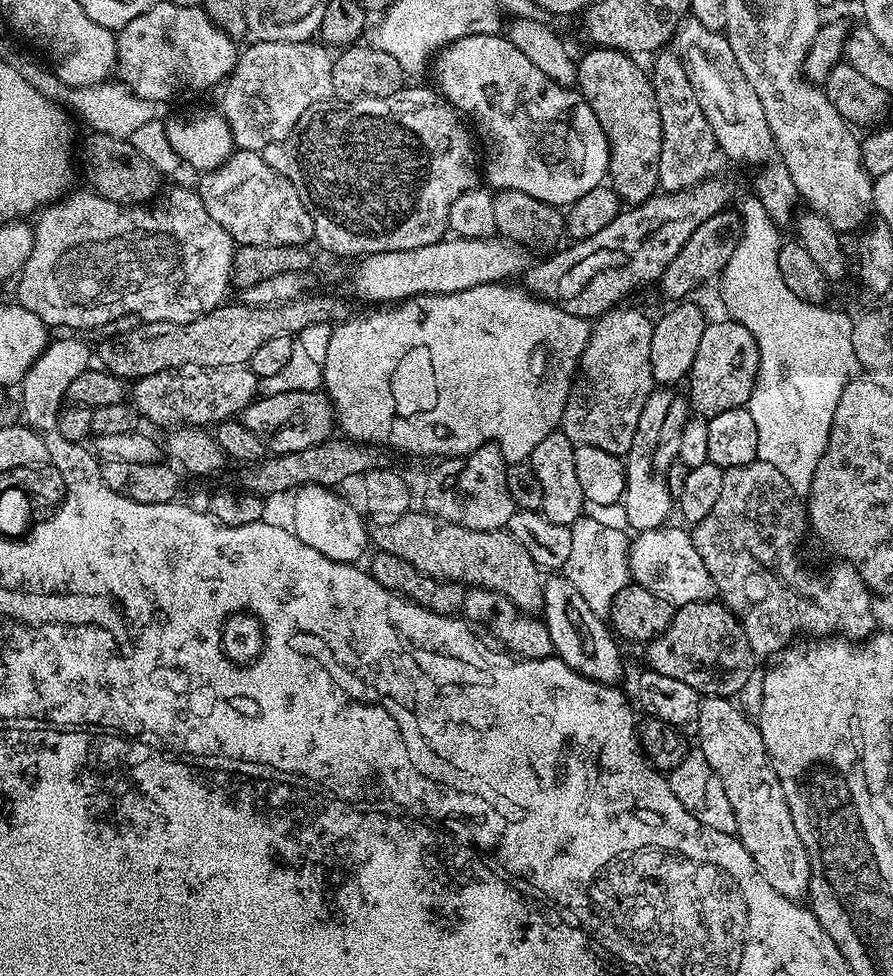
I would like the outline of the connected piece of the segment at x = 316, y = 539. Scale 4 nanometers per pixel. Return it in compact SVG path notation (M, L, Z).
M315 486L295 489L291 497L293 500L290 528L299 540L310 546L310 550L318 550L318 554L334 562L356 564L359 556L370 548L370 532L367 527L364 529L365 517L361 509L351 508L342 497L335 496L336 494L333 489Z

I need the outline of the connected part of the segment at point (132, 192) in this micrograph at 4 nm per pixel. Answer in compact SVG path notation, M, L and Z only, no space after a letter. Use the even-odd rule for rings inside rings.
M89 131L80 148L78 164L84 167L84 176L89 180L96 195L105 196L119 204L144 206L156 196L162 173L134 148L129 139L116 139L110 134Z

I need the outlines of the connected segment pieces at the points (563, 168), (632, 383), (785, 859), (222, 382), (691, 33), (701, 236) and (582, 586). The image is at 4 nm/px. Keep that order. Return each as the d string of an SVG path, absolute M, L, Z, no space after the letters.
M485 34L456 40L435 57L435 64L435 87L457 112L467 117L479 143L480 140L484 143L482 172L488 175L487 183L493 189L518 190L522 194L534 194L534 198L547 204L567 206L582 198L586 190L605 183L608 139L598 118L594 118L594 110L590 110L579 91L555 84L542 74L511 44L507 35Z
M628 306L604 313L592 324L586 350L578 361L576 379L560 419L560 428L570 442L594 446L612 455L624 457L630 450L642 406L654 390L650 370L650 338L653 321Z
M710 696L701 699L698 714L698 750L710 762L710 770L718 774L722 787L726 789L726 798L730 798L730 806L734 806L736 819L736 836L742 846L754 858L762 878L778 890L788 900L803 901L808 896L808 887L812 881L810 858L806 854L806 846L802 846L802 838L798 838L798 830L794 830L794 818L790 818L790 806L786 802L786 794L782 794L782 782L778 782L778 774L768 761L768 751L762 742L762 734L755 723L744 717L740 708L735 708L731 699L723 696Z
M214 366L213 368L182 368L170 372L159 372L149 376L141 376L130 388L130 403L141 417L144 416L152 424L168 424L167 426L215 426L221 420L239 417L246 406L250 406L258 396L258 377L252 373L251 367Z
M685 18L681 20L679 28L676 29L674 37L675 47L678 55L684 62L684 69L690 78L690 86L694 86L694 98L698 98L698 106L702 106L702 114L706 114L706 122L710 122L710 130L714 130L717 149L724 152L732 160L741 160L744 164L753 164L764 169L756 176L756 189L754 195L762 202L766 214L778 226L791 225L794 220L794 213L797 211L798 193L790 174L786 170L784 161L780 159L776 143L770 130L770 122L766 122L766 110L762 110L762 101L758 94L754 94L754 86L750 86L746 74L742 74L742 66L738 66L738 58L734 58L734 50L730 50L730 42L724 32L706 30L702 22Z
M736 210L719 212L714 214L714 218L702 222L702 226L698 226L694 234L690 234L686 246L678 250L674 262L670 262L670 266L666 266L666 270L660 276L658 289L660 288L661 294L668 302L680 302L691 297L688 295L703 282L704 276L719 277L724 271L726 262L734 258L734 250L738 250L743 229L744 221L740 219L739 211Z
M587 518L577 520L571 530L570 558L564 563L563 575L567 576L574 590L586 598L586 606L590 606L594 614L607 617L616 595L632 580L632 571L628 569L629 533Z

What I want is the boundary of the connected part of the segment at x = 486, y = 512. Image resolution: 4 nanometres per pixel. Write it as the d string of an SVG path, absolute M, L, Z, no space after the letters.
M484 444L469 456L444 458L437 464L440 465L424 484L423 511L469 530L498 532L507 529L510 518L518 509L506 486L508 464L498 445Z

